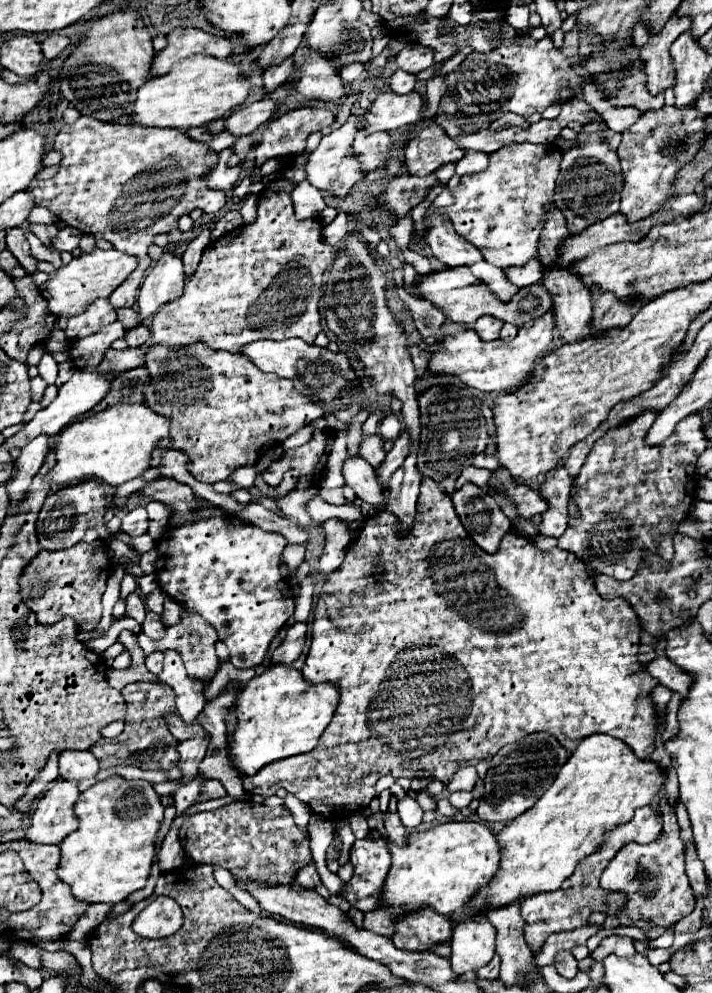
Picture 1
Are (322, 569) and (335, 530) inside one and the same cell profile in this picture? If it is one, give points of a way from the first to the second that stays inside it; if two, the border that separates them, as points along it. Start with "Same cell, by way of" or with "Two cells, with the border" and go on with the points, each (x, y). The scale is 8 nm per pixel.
Same cell, by way of (328, 562)

